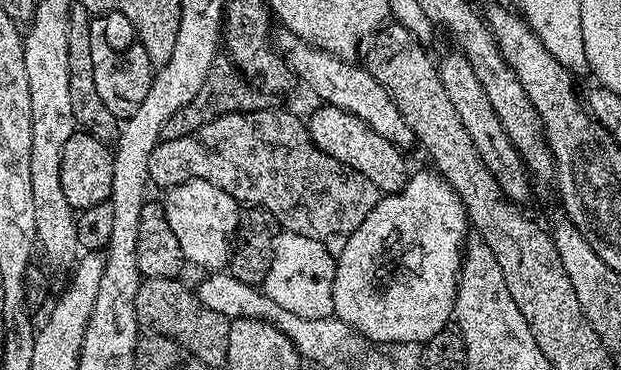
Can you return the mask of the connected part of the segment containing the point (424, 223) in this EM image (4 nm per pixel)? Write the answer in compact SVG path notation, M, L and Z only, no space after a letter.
M431 170L419 172L416 176L414 173L403 189L384 195L377 206L369 210L365 222L349 233L345 250L335 261L335 281L331 283L334 315L355 329L364 340L376 345L422 345L424 340L448 327L452 319L461 253L468 232L467 212L447 181Z

